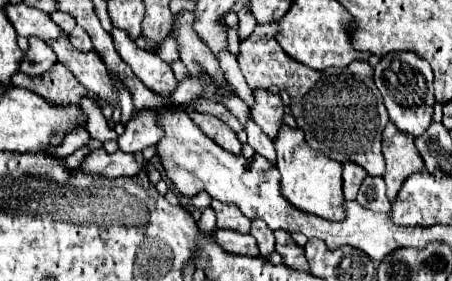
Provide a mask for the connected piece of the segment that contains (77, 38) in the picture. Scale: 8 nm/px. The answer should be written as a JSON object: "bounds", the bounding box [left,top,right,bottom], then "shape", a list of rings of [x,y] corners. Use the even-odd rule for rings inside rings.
{"bounds":[69,27,93,53],"shape":[[[75,27],[75,29],[71,31],[69,41],[71,41],[71,45],[73,45],[77,51],[83,51],[83,53],[93,51],[93,43],[91,43],[89,35],[87,35],[87,33],[85,33],[81,27]]]}

